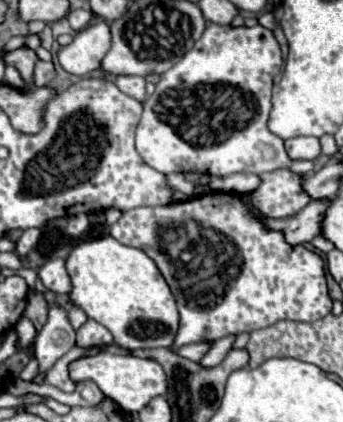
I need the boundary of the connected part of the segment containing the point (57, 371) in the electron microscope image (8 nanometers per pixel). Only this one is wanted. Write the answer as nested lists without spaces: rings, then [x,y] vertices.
[[[74,346],[68,354],[64,354],[58,364],[48,372],[48,384],[54,384],[56,388],[64,390],[64,392],[74,392],[76,390],[76,384],[68,378],[68,364],[76,358],[80,358],[82,354],[86,354],[90,348],[80,348],[80,346]]]

